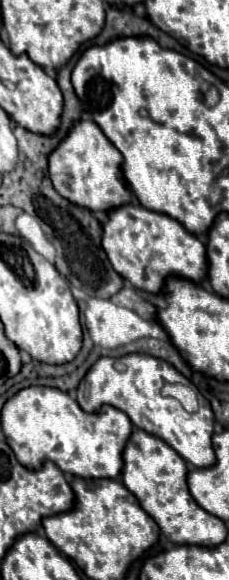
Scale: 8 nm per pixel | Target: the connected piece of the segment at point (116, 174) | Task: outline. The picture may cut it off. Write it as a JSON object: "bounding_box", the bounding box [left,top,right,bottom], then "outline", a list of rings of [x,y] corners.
{"bounding_box":[49,119,133,211],"outline":[[[81,119],[75,129],[69,131],[65,141],[49,155],[49,175],[53,187],[71,203],[89,211],[111,211],[133,201],[133,193],[123,177],[123,155],[103,135],[95,121]]]}

